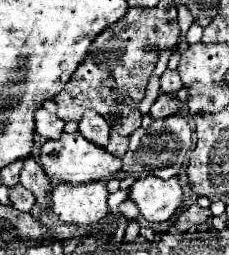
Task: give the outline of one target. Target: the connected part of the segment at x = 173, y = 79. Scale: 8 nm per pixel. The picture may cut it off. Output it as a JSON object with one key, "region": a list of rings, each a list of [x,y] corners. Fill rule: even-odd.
{"region":[[[165,70],[161,74],[161,92],[167,92],[167,94],[175,94],[179,88],[181,88],[181,80],[179,80],[179,72],[177,70]]]}

